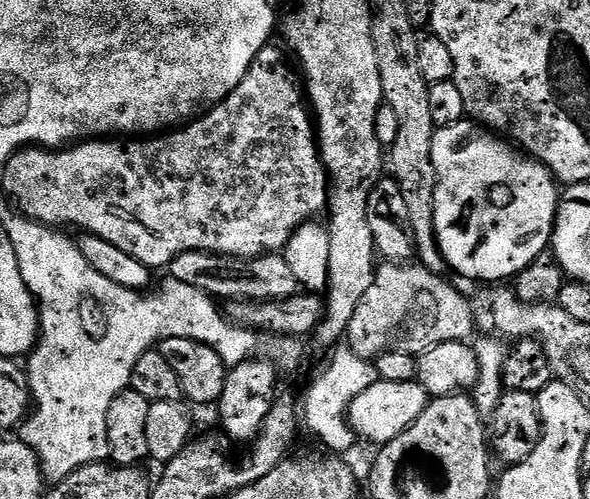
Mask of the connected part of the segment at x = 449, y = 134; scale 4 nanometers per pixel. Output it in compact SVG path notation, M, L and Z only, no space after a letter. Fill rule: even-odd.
M466 119L454 125L440 126L434 132L433 146L431 147L433 162L437 168L437 186L435 187L435 235L441 248L441 254L445 257L445 264L450 270L454 269L461 277L470 277L473 281L485 281L481 283L505 283L517 275L541 252L550 248L553 239L553 227L557 223L557 207L559 204L559 185L547 166L540 161L533 160L524 152L518 151L508 140L494 135L490 130Z

